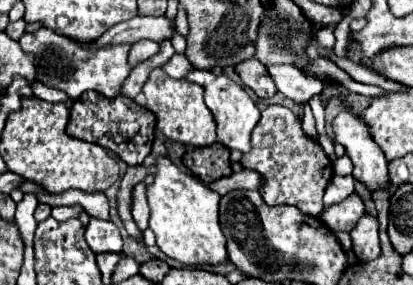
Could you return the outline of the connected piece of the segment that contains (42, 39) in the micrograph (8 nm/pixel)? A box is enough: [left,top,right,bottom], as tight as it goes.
[20,28,130,100]

